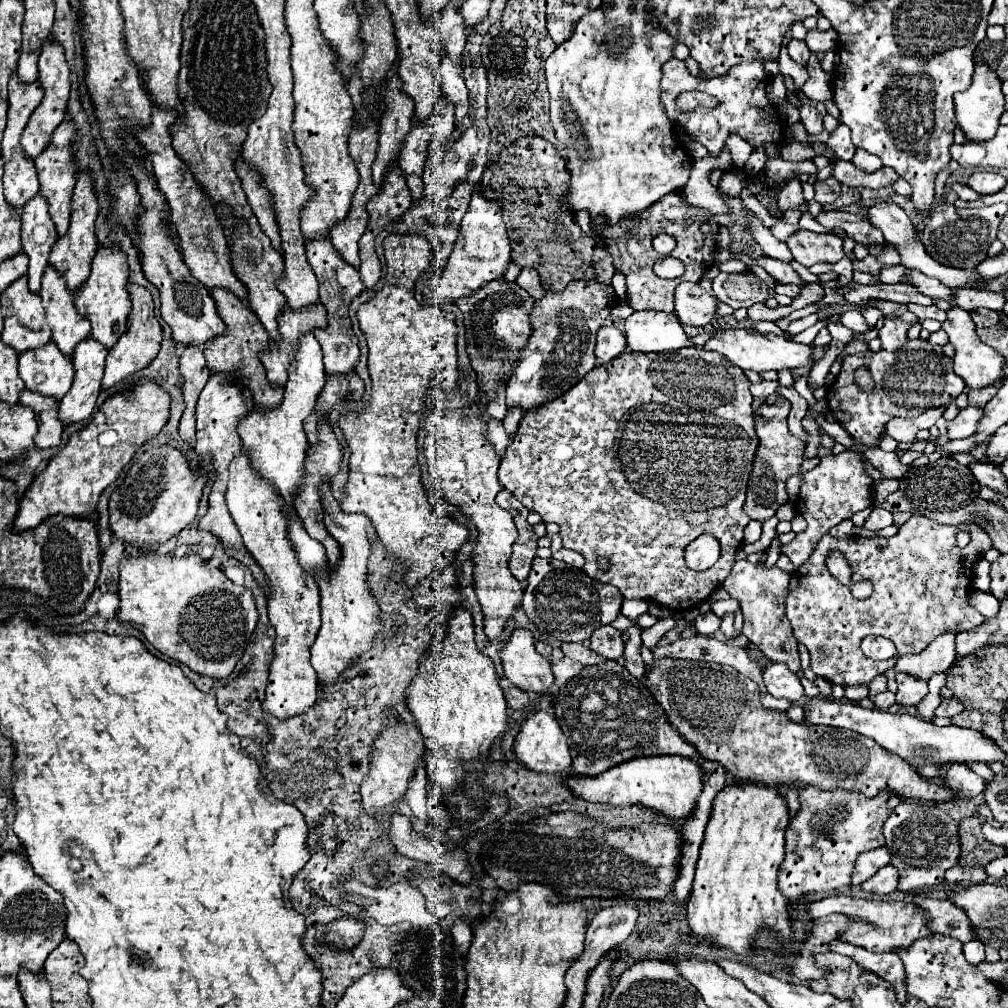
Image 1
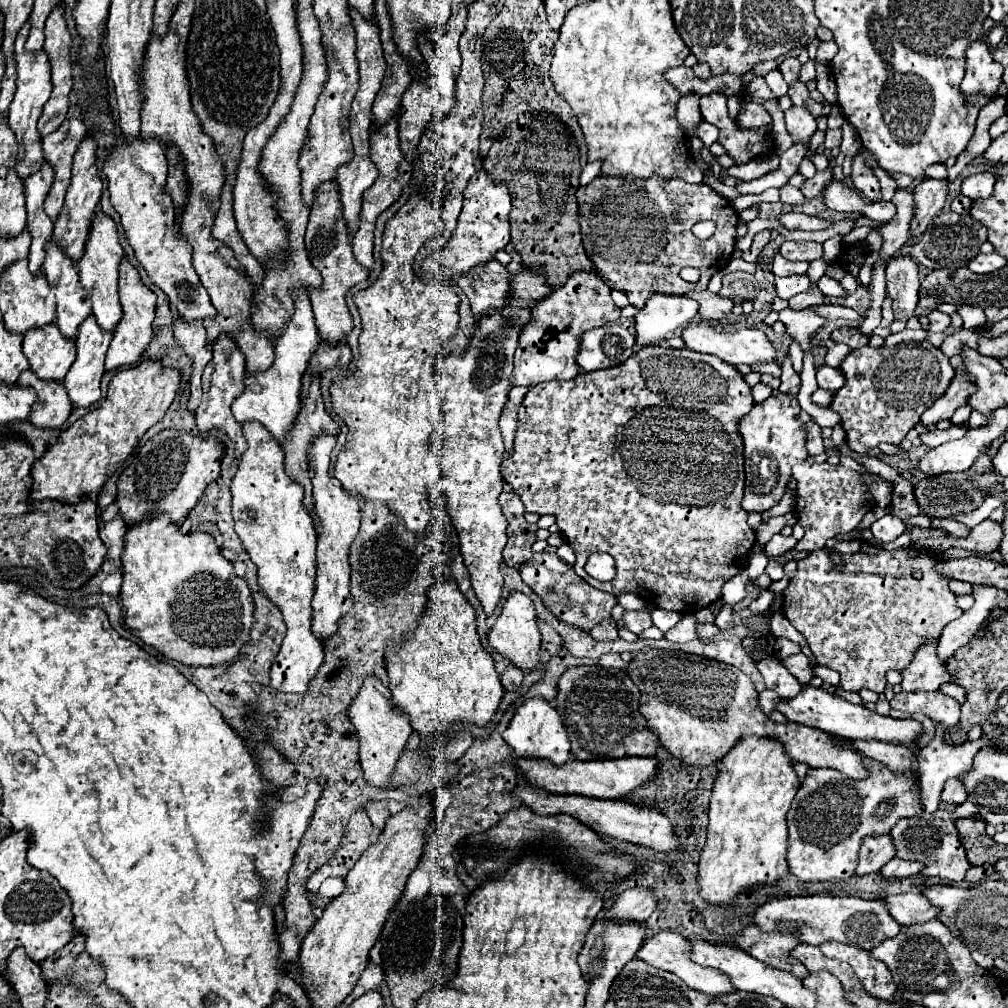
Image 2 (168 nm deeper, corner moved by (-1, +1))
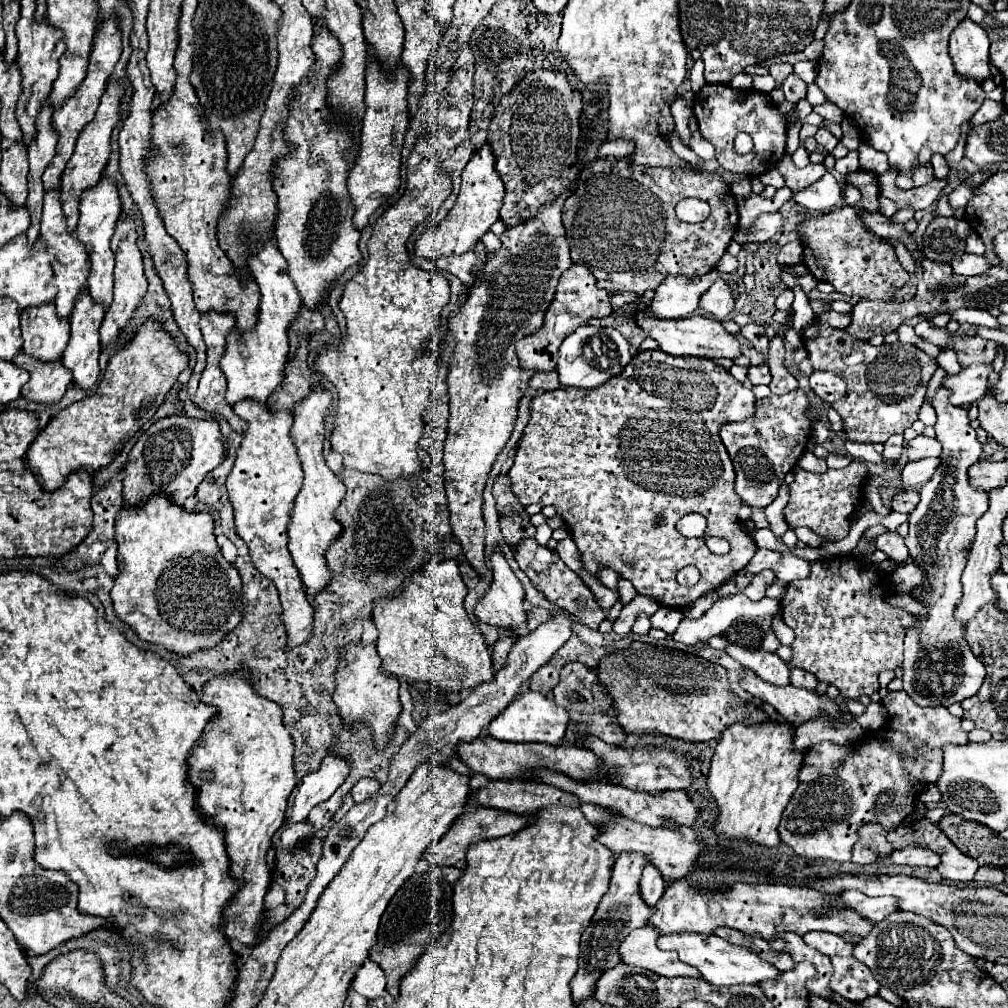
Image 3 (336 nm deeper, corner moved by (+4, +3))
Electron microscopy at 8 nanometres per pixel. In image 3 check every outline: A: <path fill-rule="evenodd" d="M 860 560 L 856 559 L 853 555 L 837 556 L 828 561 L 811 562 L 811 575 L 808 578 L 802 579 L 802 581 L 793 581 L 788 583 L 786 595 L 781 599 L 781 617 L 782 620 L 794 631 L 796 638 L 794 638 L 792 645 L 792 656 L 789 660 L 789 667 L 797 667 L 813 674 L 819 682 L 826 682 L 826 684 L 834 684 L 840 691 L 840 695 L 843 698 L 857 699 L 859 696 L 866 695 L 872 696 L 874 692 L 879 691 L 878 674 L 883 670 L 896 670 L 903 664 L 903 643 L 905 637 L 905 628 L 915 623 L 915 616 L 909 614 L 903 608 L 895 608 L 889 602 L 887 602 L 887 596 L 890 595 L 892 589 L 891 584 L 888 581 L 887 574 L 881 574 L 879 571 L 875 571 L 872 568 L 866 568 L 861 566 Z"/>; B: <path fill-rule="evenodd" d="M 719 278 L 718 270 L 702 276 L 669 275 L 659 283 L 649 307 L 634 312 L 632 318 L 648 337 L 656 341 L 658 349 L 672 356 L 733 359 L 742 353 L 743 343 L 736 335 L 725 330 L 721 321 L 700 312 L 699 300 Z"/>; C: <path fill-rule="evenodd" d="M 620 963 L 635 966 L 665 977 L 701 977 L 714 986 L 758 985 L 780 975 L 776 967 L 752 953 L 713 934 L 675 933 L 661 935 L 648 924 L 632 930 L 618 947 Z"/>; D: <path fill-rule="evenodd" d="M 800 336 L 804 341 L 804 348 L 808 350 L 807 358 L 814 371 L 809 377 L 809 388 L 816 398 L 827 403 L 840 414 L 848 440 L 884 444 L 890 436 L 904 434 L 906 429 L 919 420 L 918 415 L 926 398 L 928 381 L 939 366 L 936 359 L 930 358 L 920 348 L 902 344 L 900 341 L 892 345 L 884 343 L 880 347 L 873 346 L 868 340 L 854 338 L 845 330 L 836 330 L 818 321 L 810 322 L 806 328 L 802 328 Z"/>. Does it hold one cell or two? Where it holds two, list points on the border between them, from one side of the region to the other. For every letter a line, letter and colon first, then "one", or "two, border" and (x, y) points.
A: one
B: two, border (648, 307), (659, 317), (669, 319), (679, 319), (687, 317), (694, 312), (699, 312)
C: two, border (661, 935), (656, 945), (660, 949), (674, 952), (682, 961), (694, 968), (699, 976)
D: two, border (814, 371), (819, 369), (833, 372), (846, 385), (846, 391), (840, 400), (830, 405)

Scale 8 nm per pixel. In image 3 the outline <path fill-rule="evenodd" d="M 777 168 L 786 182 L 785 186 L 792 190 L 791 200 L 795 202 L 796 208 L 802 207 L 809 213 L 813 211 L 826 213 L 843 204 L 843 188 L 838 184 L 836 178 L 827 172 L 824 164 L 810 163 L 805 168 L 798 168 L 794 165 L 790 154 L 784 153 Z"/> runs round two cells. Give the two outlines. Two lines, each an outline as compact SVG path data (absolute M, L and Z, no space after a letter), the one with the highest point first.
M786 153L782 156L777 168L786 182L785 186L788 186L792 193L807 188L807 186L820 180L824 174L827 174L827 170L822 163L810 163L805 168L796 167L790 154Z
M827 172L820 180L802 190L794 191L791 200L794 206L802 207L809 213L826 213L843 204L843 188L834 176Z

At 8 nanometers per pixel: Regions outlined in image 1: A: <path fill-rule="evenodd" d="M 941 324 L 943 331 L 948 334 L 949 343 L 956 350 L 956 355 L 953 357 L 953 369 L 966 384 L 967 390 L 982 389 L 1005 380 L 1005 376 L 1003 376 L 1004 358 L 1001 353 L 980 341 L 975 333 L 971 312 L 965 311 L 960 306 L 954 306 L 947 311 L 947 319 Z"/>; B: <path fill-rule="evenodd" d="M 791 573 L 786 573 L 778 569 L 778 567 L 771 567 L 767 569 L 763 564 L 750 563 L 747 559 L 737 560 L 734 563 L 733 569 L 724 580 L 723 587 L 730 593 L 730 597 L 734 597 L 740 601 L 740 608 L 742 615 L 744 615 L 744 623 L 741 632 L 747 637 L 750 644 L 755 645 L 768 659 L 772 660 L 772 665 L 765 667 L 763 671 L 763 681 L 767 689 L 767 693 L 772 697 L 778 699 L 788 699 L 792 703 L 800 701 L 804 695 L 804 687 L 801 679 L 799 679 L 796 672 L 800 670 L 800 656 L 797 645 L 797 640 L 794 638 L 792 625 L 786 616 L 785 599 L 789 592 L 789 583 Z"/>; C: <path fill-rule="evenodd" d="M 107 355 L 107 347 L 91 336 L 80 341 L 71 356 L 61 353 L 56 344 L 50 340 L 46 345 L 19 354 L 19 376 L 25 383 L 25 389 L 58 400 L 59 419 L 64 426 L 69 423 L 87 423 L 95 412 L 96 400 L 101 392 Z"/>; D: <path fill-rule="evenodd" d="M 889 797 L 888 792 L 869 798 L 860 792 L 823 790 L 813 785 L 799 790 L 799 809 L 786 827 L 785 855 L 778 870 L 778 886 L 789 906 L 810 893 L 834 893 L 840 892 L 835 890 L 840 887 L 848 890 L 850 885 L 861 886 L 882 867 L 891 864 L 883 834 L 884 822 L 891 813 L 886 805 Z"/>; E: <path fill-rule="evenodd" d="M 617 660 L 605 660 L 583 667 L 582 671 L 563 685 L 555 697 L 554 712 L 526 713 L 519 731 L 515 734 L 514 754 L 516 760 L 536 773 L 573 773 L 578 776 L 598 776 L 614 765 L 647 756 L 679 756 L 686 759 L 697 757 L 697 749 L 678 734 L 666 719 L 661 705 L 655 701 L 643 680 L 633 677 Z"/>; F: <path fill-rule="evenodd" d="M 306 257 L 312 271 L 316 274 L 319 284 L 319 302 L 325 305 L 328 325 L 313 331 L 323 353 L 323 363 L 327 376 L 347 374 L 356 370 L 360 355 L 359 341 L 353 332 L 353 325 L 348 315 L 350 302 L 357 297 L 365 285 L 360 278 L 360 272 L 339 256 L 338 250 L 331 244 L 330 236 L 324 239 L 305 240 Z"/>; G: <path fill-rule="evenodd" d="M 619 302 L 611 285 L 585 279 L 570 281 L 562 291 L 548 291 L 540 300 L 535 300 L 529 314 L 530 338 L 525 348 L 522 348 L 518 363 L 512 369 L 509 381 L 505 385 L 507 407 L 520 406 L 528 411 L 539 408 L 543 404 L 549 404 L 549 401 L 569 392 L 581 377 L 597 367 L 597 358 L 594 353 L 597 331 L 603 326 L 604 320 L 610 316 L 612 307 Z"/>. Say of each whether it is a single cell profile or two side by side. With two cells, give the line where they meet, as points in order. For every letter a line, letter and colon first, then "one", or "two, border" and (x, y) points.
A: one
B: two, border (773, 662), (782, 662), (795, 673)
C: two, border (71, 356), (73, 368), (71, 384), (65, 395), (58, 401)
D: two, border (884, 846), (865, 850), (855, 859), (850, 875), (851, 884)
E: two, border (553, 713), (568, 743), (572, 772)
F: one
G: one

